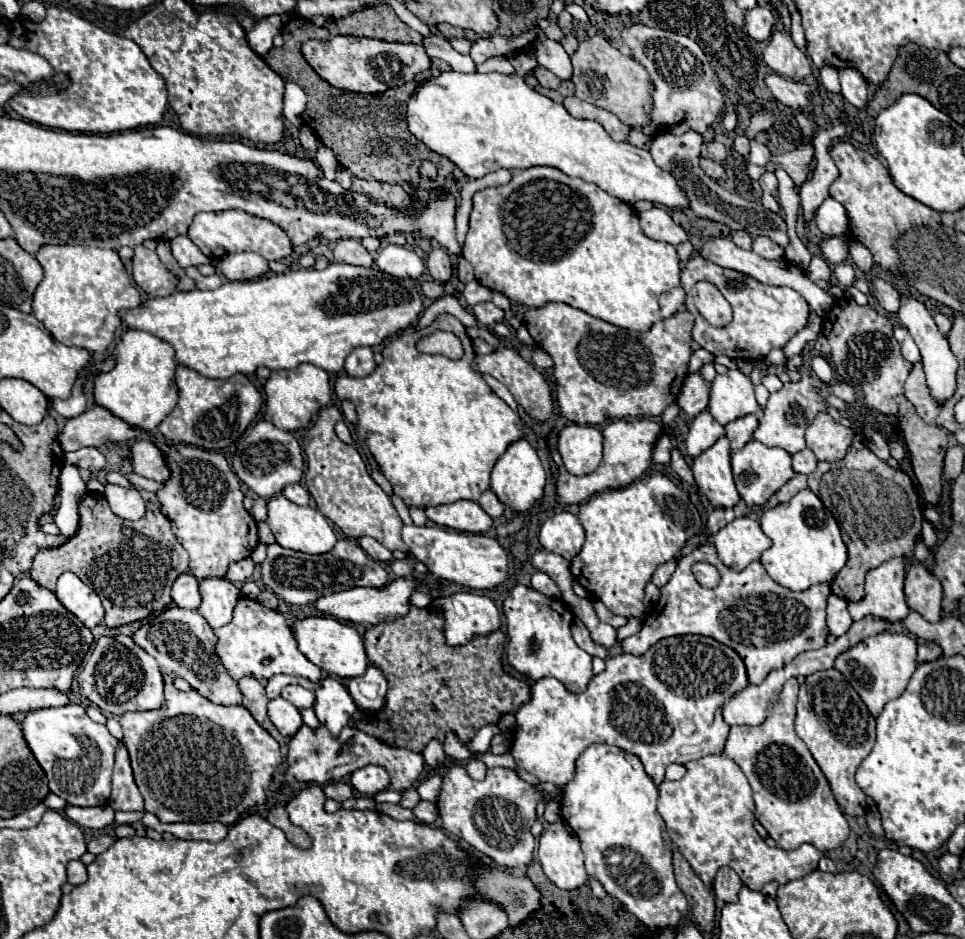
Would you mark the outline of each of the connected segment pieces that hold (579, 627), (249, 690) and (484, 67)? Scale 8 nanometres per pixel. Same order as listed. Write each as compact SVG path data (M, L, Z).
M573 620L573 624L571 624L571 632L573 632L573 640L575 640L575 644L579 646L579 648L583 648L587 654L591 654L591 656L599 656L599 658L607 658L607 648L605 646L599 646L599 644L595 644L591 638L589 638L589 630L587 630L587 626L581 622L581 620Z
M243 676L243 680L239 680L239 690L243 694L243 706L251 712L251 716L255 718L255 722L267 730L275 740L283 740L283 736L279 734L279 730L273 726L273 722L267 716L267 694L265 688L259 680L255 680L253 676Z
M491 56L485 64L477 64L479 72L501 72L501 74L511 74L513 64L507 60L507 56Z

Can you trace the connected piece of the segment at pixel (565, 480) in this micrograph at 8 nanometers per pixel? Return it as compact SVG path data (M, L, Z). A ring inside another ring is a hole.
M651 418L641 420L613 420L602 430L603 432L603 458L599 468L587 476L571 476L563 466L557 468L557 498L559 502L573 502L581 504L595 492L607 490L607 488L623 488L637 480L647 468L651 466L651 452L653 444L661 434L661 424Z

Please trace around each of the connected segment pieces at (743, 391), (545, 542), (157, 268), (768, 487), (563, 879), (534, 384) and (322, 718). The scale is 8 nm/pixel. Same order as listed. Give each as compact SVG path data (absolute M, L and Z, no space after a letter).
M729 370L727 374L717 374L711 382L709 412L719 424L729 424L731 420L745 414L759 414L759 404L753 394L753 382L739 370Z
M559 512L543 522L539 542L545 550L559 554L567 562L571 562L583 548L585 530L575 514Z
M135 246L133 278L137 286L149 296L169 296L177 290L177 278L167 272L167 268L159 262L157 254L145 246Z
M757 440L747 442L741 450L731 454L731 468L735 486L747 504L765 504L771 494L775 494L785 482L789 482L795 476L789 452L781 448L769 448Z
M565 820L547 824L539 840L539 862L545 876L561 890L575 890L587 884L579 838Z
M499 348L499 350L493 350L491 354L475 356L471 366L477 368L481 374L491 374L499 382L503 382L509 388L509 392L515 396L515 400L519 402L519 406L523 406L525 412L531 414L533 418L547 420L553 414L551 392L549 392L549 386L547 386L545 378L531 364L527 364L515 350L511 350L511 348Z
M335 676L323 678L315 696L317 700L313 710L319 722L327 726L333 736L337 736L341 728L349 722L349 718L359 710L355 700L351 700L351 694L347 692L347 688Z

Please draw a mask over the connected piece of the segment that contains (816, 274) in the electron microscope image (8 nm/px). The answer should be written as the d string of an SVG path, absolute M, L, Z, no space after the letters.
M813 256L811 266L809 266L809 270L807 270L807 276L809 276L815 284L819 284L821 288L825 288L825 290L827 290L827 282L833 280L831 270L829 270L827 262L825 262L821 256Z

